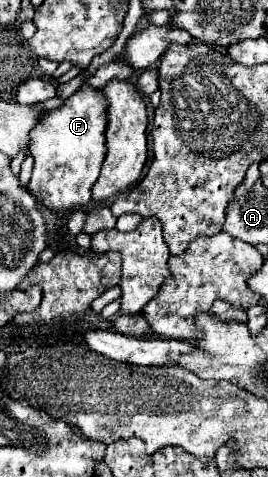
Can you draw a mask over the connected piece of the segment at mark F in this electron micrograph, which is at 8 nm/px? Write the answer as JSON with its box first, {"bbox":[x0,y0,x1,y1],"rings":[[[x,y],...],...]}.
{"bbox":[28,85,108,211],"rings":[[[82,85],[64,105],[40,117],[30,131],[30,155],[34,157],[34,171],[28,189],[42,205],[54,211],[82,209],[92,199],[92,185],[98,179],[106,155],[104,131],[108,125],[108,103],[102,91]]]}

